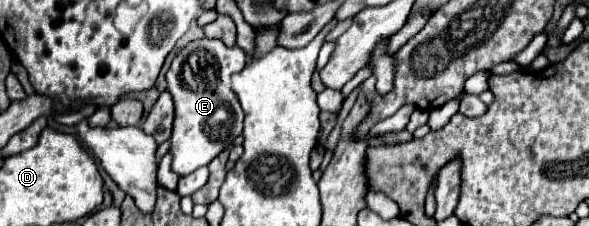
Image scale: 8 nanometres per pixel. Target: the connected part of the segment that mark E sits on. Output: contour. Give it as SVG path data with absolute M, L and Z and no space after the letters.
M198 39L188 43L172 61L170 71L166 73L166 81L168 81L168 91L174 97L174 107L176 107L176 117L174 117L174 129L172 129L172 137L170 137L170 151L172 151L172 169L178 175L188 175L192 171L196 171L202 165L208 165L220 151L224 151L226 147L232 145L234 137L238 137L242 133L242 107L236 99L236 93L232 91L232 75L242 71L246 65L246 53L234 45L234 47L226 47L222 41L218 39Z

